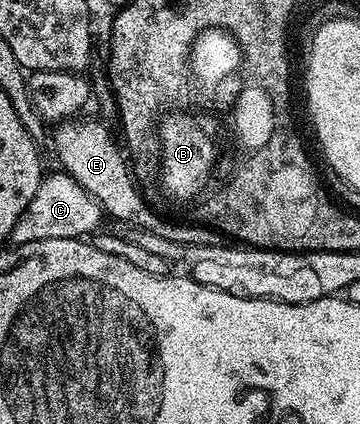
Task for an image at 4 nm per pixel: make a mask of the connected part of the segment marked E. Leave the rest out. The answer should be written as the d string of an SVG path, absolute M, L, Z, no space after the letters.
M67 119L55 128L58 129L55 133L53 130L52 141L54 137L54 153L58 156L59 163L62 164L59 166L61 166L65 172L69 173L72 179L76 179L76 183L80 183L80 187L84 187L84 191L88 191L88 195L92 195L97 199L103 214L105 214L107 218L115 217L116 220L123 221L121 223L123 226L151 231L154 235L163 236L168 242L180 243L181 245L214 246L221 244L221 234L209 226L191 222L188 222L189 224L174 223L154 213L156 211L148 204L132 176L131 166L128 164L119 142L116 140L116 137L116 142L114 142L114 137L110 134L109 127L111 126L98 119L95 119L96 121L78 120L82 119Z

